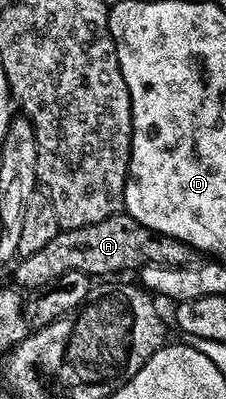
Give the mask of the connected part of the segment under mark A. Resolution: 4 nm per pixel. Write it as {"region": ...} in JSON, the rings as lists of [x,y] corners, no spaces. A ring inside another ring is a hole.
{"region":[[[119,213],[108,217],[104,221],[86,223],[80,229],[59,230],[58,235],[52,237],[52,241],[48,241],[48,245],[44,245],[44,249],[40,249],[40,253],[32,253],[32,257],[21,260],[17,267],[19,266],[19,281],[26,286],[26,289],[33,289],[43,287],[56,277],[60,277],[60,273],[68,273],[69,271],[83,271],[85,275],[91,277],[97,277],[97,275],[102,275],[98,277],[110,277],[113,276],[110,275],[113,271],[122,271],[125,267],[140,268],[146,266],[147,263],[164,263],[169,267],[183,267],[195,262],[195,259],[194,248],[189,247],[184,241],[161,235],[155,231],[149,231],[147,227],[140,226],[130,215]]]}

